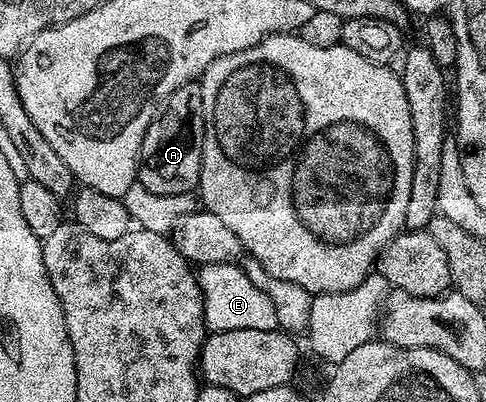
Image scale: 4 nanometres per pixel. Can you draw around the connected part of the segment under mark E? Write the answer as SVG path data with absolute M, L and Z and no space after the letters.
M203 263L197 268L196 274L202 290L206 326L211 332L228 329L279 330L276 305L272 305L268 293L264 293L264 289L252 282L248 273L244 273L238 263Z

